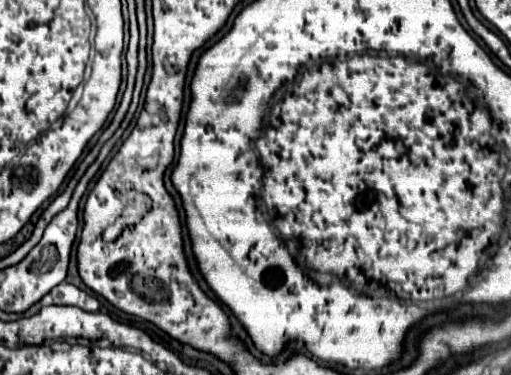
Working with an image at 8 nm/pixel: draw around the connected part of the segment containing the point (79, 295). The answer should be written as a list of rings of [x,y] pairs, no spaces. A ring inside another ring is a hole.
[[[60,283],[56,285],[56,289],[52,289],[52,293],[48,293],[48,297],[44,297],[44,301],[40,301],[40,305],[36,305],[32,311],[36,313],[40,307],[44,305],[74,305],[80,307],[84,311],[98,311],[98,299],[70,283]]]

